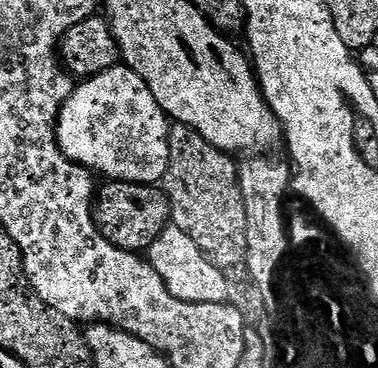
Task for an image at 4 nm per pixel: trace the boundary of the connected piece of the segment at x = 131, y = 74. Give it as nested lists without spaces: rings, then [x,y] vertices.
[[[117,66],[106,70],[97,76],[89,76],[83,82],[77,83],[73,87],[70,98],[60,108],[60,116],[56,120],[56,141],[60,144],[62,154],[66,159],[74,164],[80,164],[82,167],[99,174],[108,180],[129,180],[135,184],[155,184],[159,185],[166,174],[166,166],[170,158],[170,142],[168,141],[168,129],[170,127],[170,117],[168,113],[158,106],[154,94],[150,94],[150,86],[139,76],[133,68],[127,66]]]

